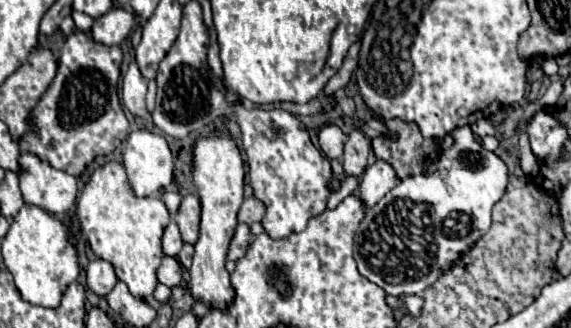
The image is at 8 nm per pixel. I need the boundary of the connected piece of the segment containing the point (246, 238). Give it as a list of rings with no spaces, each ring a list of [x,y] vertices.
[[[238,224],[236,226],[236,232],[232,236],[232,242],[230,242],[230,248],[228,248],[228,260],[238,260],[246,254],[246,248],[250,244],[250,228],[246,224]]]

